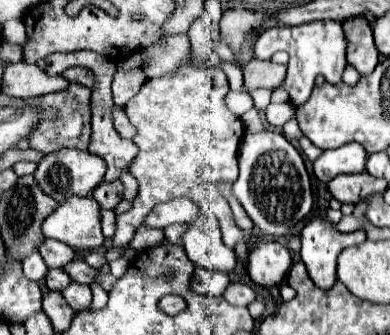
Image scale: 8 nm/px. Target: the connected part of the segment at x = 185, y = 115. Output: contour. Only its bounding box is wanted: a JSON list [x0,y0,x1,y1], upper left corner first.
[106,65,244,263]

